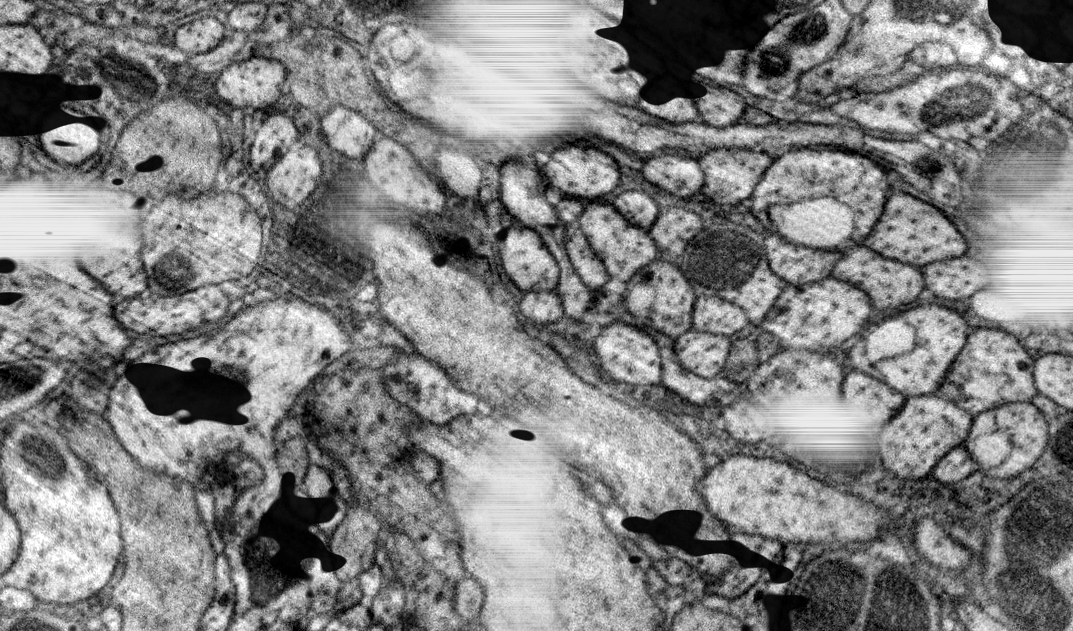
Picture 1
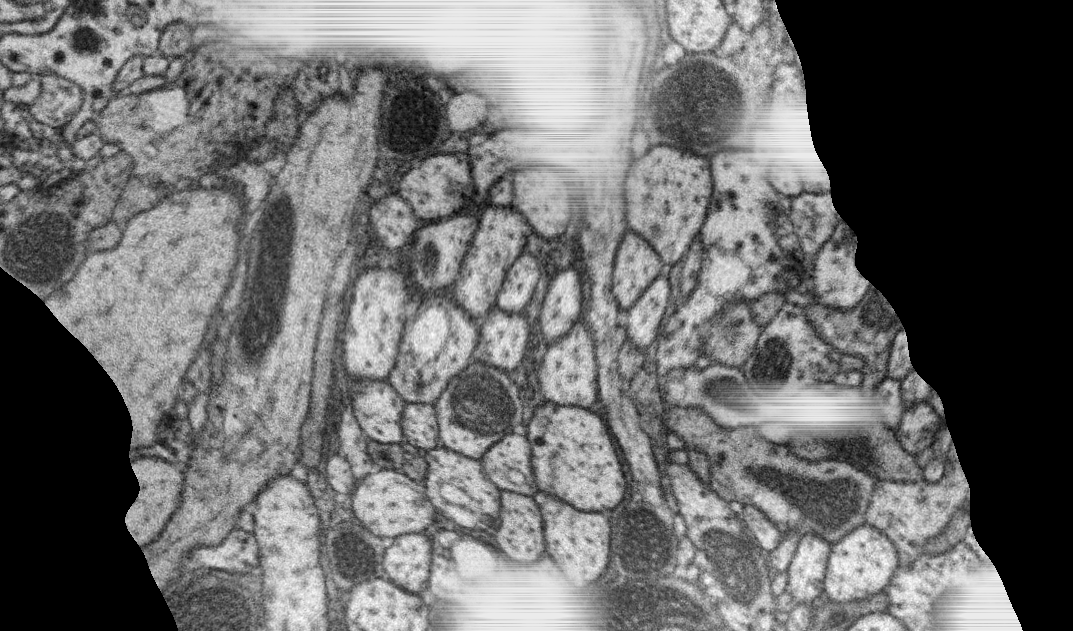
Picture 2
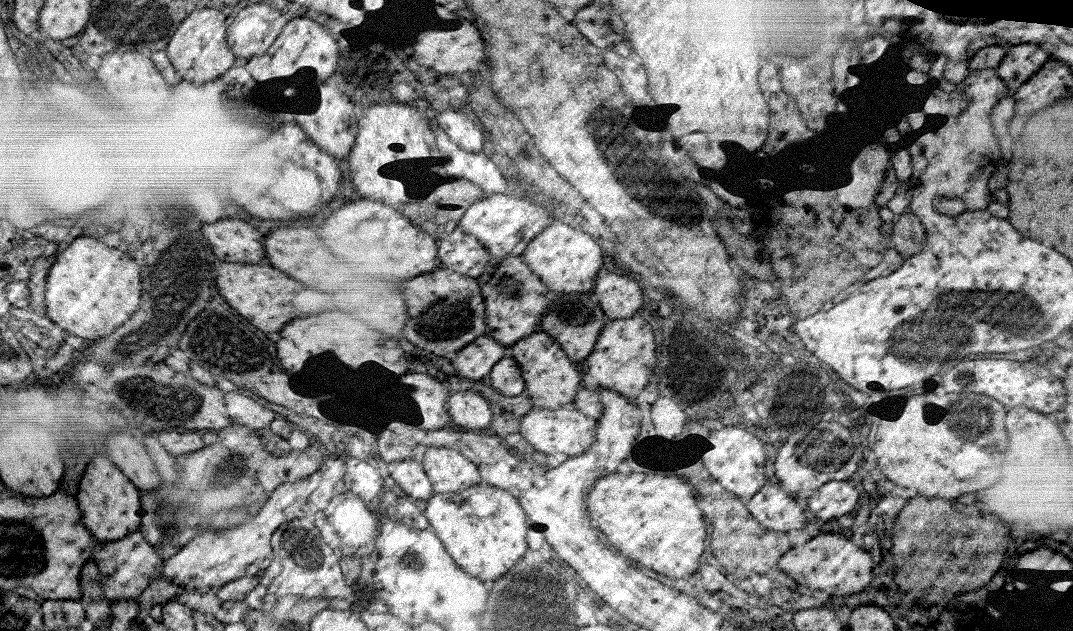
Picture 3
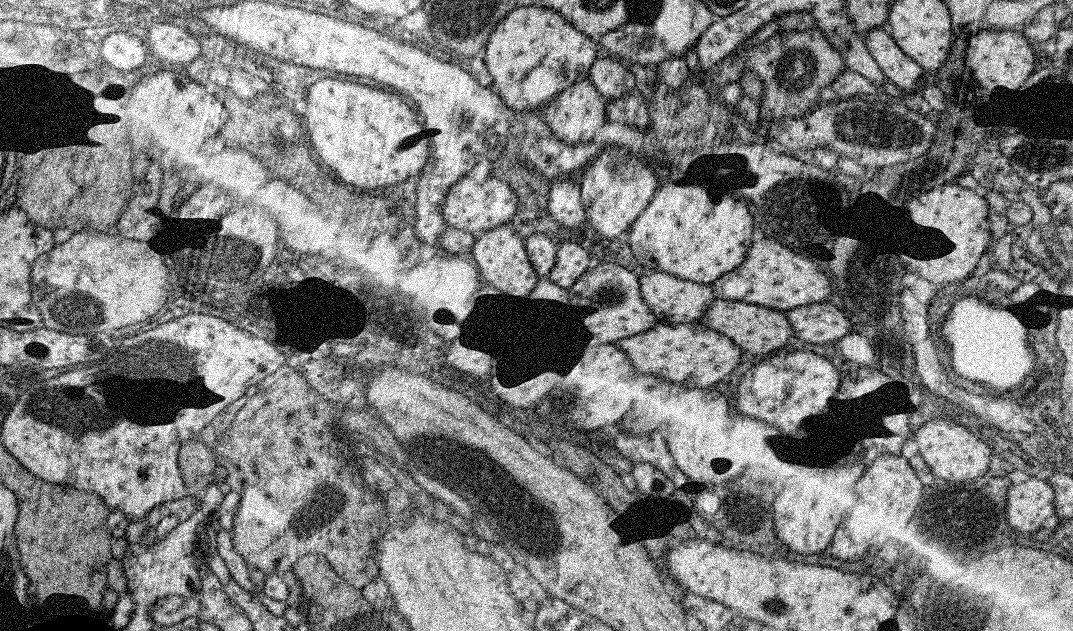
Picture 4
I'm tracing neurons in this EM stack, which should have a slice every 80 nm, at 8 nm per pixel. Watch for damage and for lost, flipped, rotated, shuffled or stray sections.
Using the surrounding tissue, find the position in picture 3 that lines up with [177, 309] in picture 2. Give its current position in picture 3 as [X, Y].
[684, 97]

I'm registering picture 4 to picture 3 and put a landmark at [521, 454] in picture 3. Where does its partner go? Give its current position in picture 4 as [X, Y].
[516, 167]

